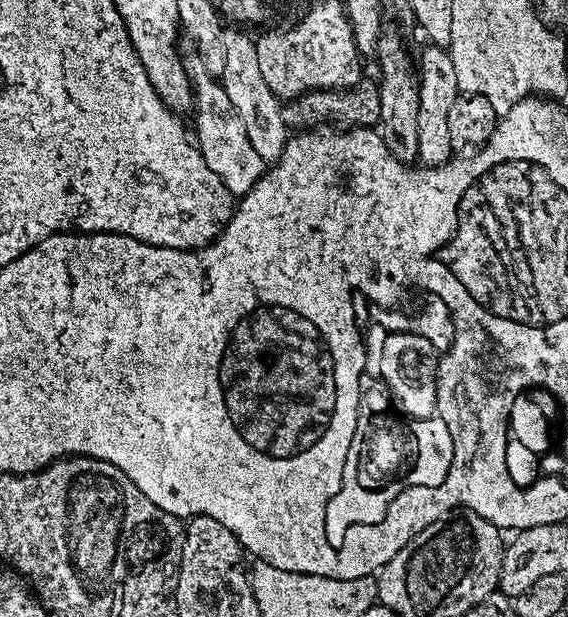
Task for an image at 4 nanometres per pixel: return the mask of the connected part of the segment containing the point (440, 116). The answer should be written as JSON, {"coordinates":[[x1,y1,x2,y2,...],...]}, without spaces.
{"coordinates":[[433,44,427,47,427,50,416,58,418,95,420,96,420,113,416,120,420,143,418,162,423,167,444,166,451,161,450,153,455,153,456,150,452,132,448,132,448,115,452,104,456,104,460,91,456,80,456,66,452,64,449,49]]}

